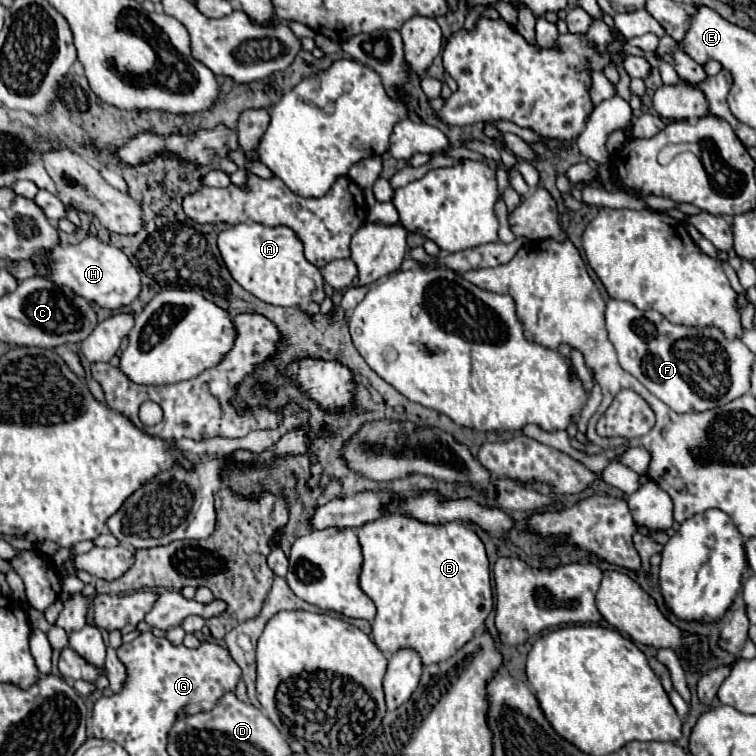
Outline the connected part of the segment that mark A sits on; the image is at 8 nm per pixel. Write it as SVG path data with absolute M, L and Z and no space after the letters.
M236 224L218 234L218 248L222 260L232 274L232 278L250 294L258 296L262 302L274 306L298 306L308 300L322 304L324 300L324 278L320 268L306 262L302 252L302 242L290 228L278 226L268 228L262 224Z

